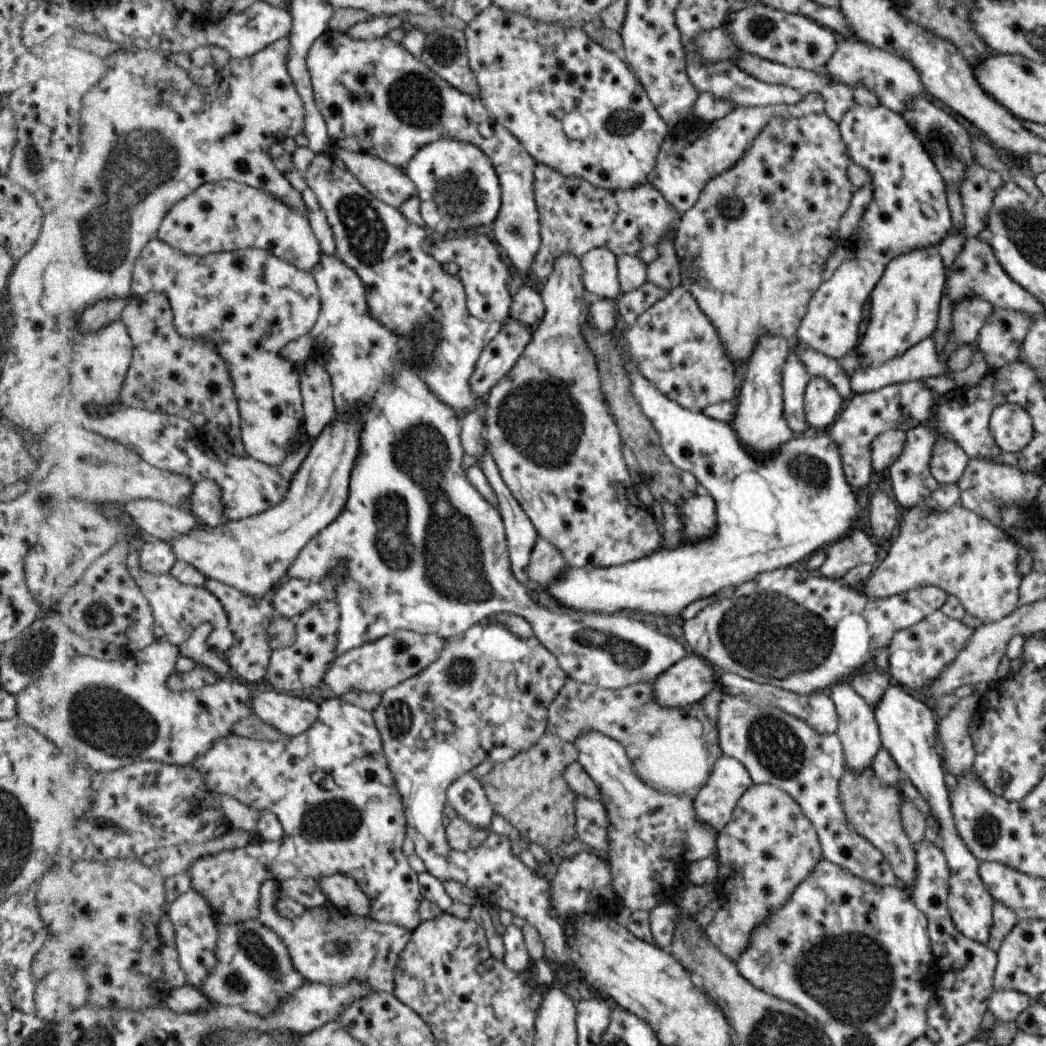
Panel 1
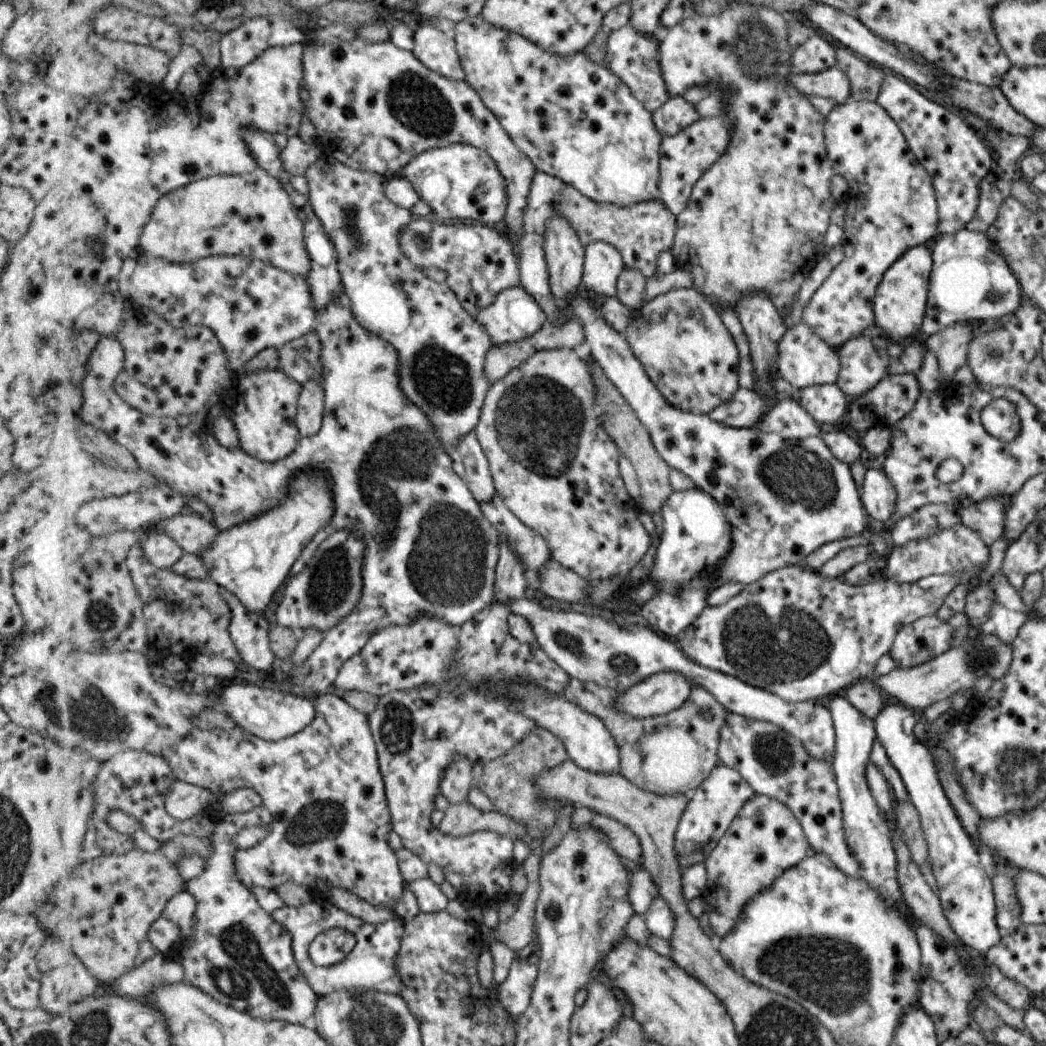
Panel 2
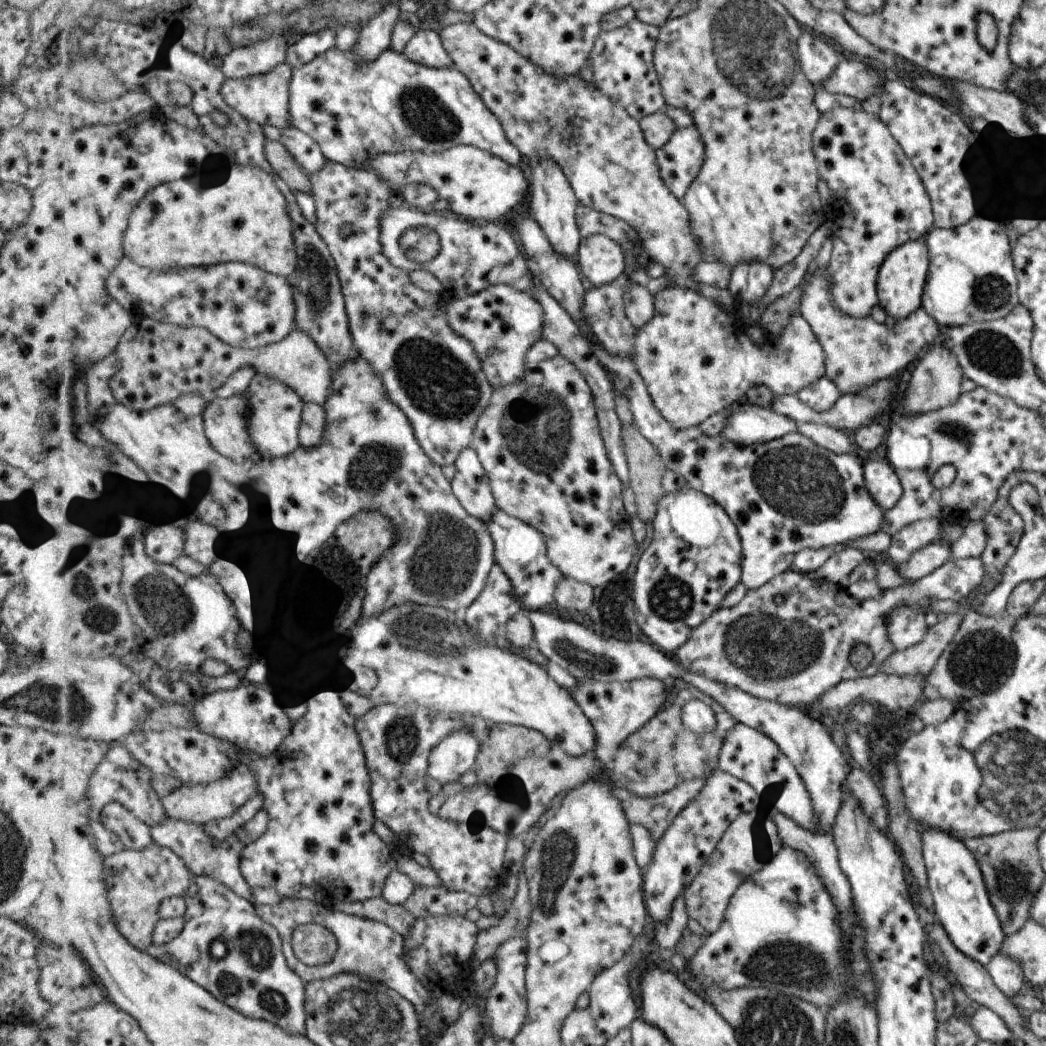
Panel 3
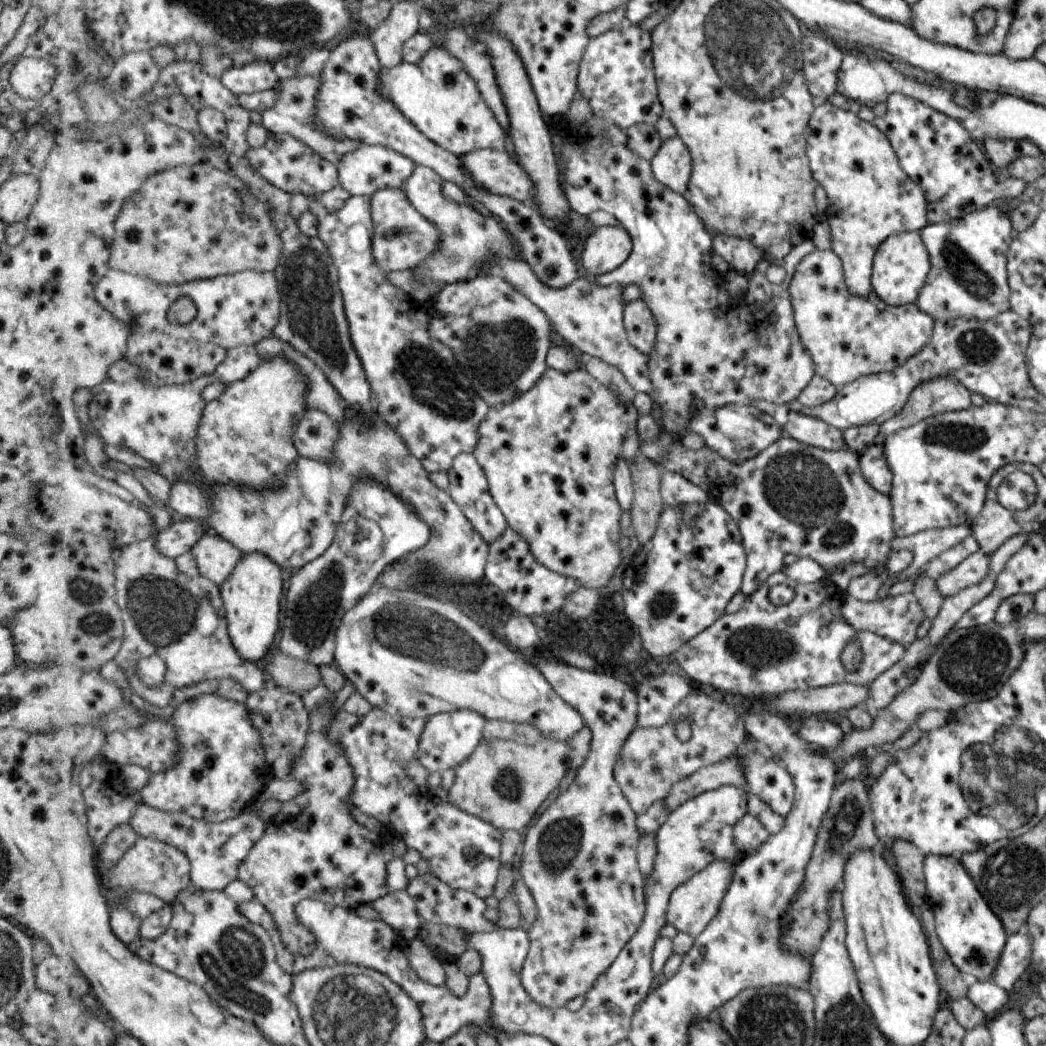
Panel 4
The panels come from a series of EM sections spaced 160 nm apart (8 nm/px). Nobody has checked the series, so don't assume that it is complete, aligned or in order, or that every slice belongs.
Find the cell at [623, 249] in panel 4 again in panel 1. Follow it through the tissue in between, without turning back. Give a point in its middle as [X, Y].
[601, 268]

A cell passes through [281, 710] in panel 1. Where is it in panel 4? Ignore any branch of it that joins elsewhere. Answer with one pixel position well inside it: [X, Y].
[222, 770]

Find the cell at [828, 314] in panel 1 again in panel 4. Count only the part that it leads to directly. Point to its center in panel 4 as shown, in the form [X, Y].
[869, 196]

